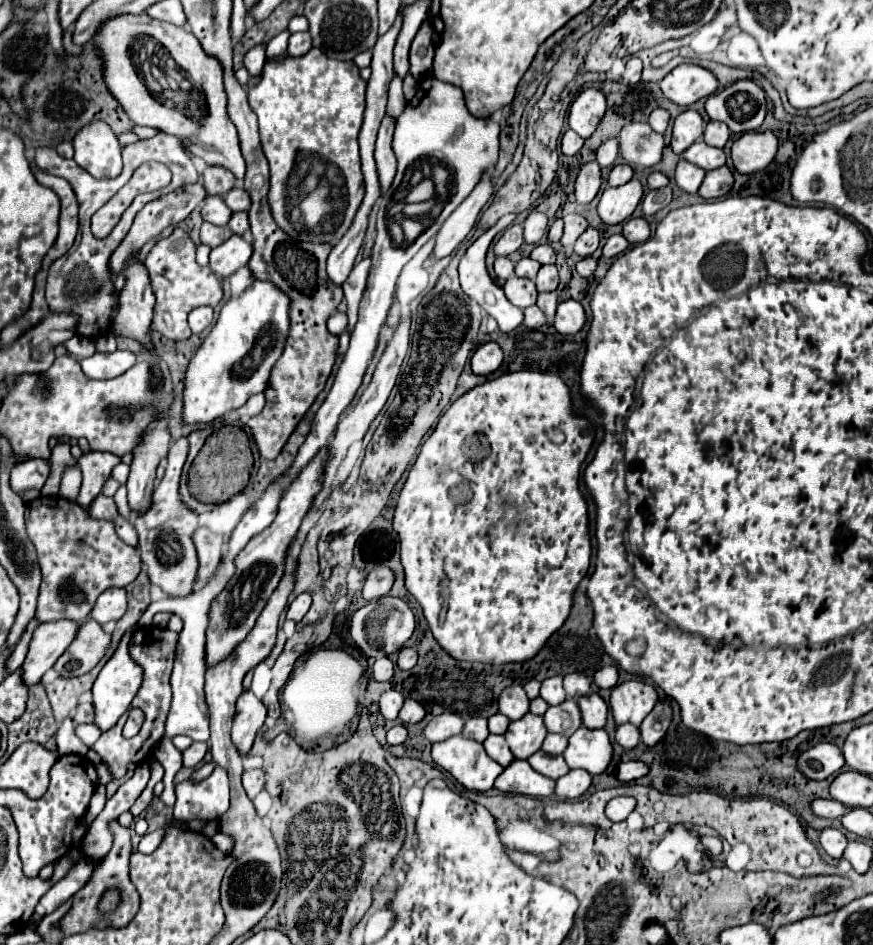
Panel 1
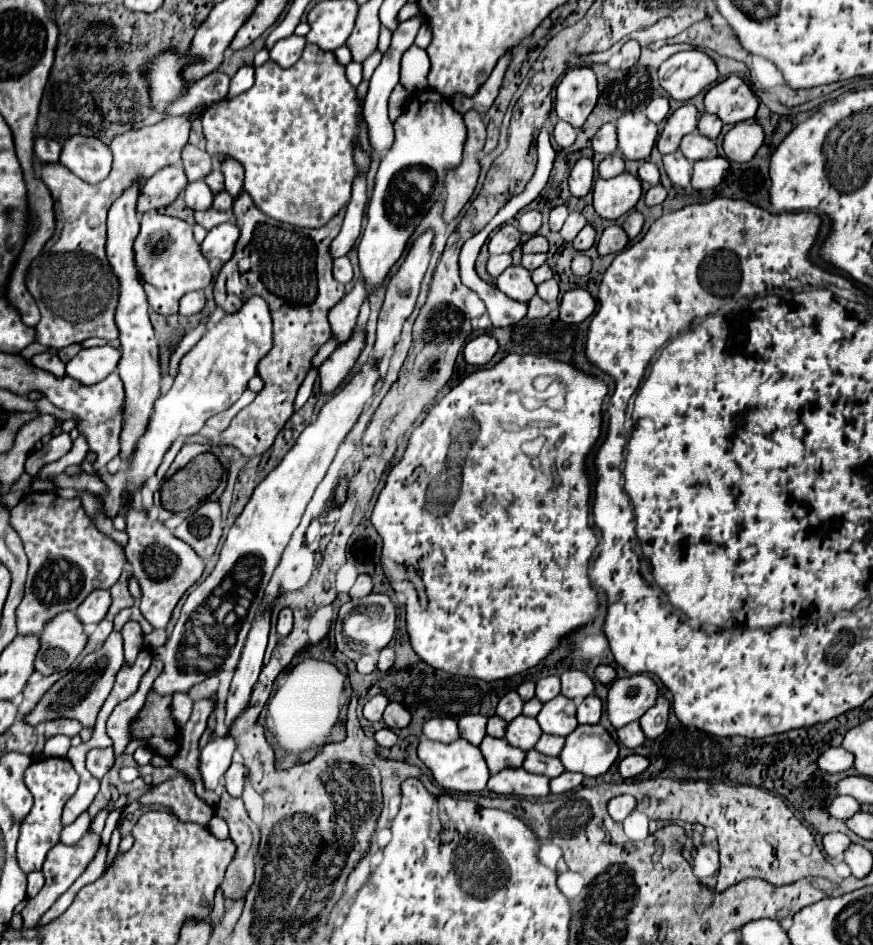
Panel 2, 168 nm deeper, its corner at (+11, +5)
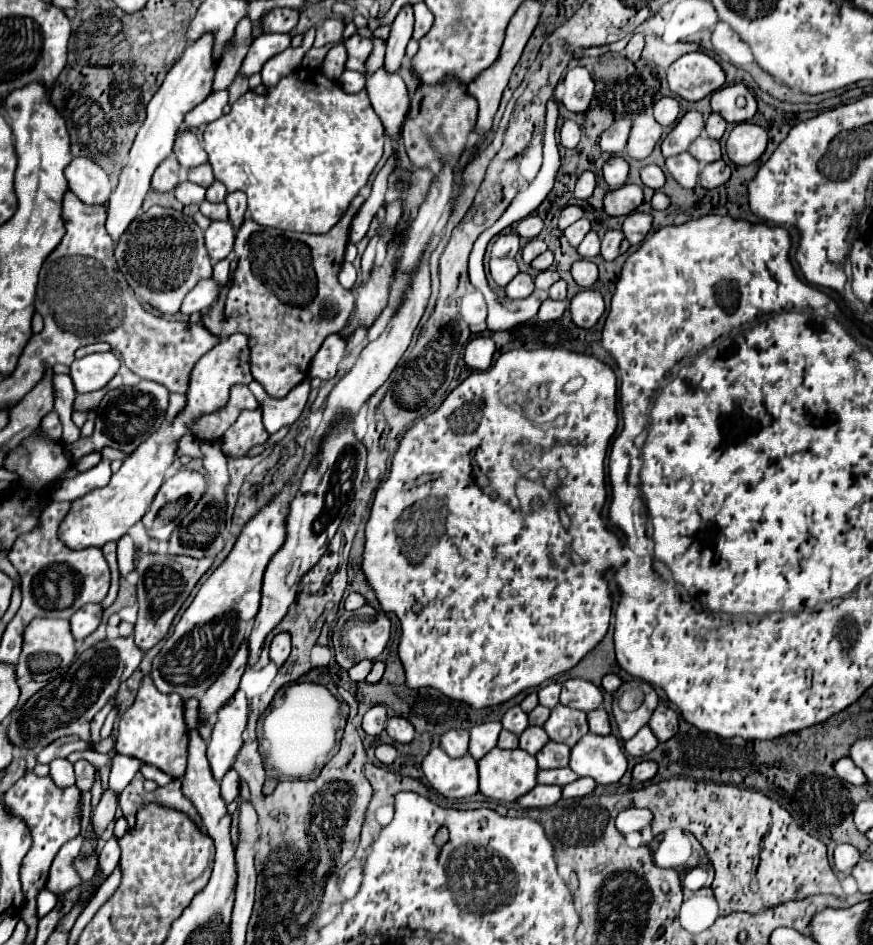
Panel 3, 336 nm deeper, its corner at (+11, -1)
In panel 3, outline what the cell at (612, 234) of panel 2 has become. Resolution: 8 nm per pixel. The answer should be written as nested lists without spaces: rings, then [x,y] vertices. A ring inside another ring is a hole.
[[[607,231],[601,241],[601,257],[605,261],[613,261],[629,249],[629,241],[625,239],[623,231]]]

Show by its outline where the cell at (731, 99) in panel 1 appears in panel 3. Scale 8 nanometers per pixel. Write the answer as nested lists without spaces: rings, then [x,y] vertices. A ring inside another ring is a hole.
[[[743,83],[721,87],[711,95],[713,113],[721,115],[727,123],[745,123],[757,113],[757,101]]]

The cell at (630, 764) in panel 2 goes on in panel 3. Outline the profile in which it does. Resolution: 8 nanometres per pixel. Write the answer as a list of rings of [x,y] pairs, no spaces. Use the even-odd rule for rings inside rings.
[[[655,761],[637,763],[637,765],[633,767],[633,771],[631,771],[631,775],[633,775],[635,781],[647,781],[647,779],[651,779],[655,773],[657,773],[657,763],[655,763]]]

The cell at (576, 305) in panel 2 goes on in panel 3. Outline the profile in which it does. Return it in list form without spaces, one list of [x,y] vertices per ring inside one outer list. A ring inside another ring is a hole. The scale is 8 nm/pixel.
[[[581,291],[571,299],[571,319],[577,327],[591,329],[605,311],[605,303],[599,291]]]

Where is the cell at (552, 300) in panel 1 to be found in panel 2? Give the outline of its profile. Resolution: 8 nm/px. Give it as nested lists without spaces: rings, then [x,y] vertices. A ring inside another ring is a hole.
[[[549,279],[549,281],[541,283],[541,285],[537,287],[537,295],[543,297],[547,303],[555,305],[555,303],[557,303],[557,297],[559,297],[559,283],[557,283],[555,279]]]

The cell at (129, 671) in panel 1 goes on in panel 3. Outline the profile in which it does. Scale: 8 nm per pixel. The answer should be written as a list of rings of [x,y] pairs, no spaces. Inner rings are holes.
[[[79,759],[75,763],[75,775],[77,775],[77,787],[83,789],[83,791],[89,791],[91,785],[93,785],[93,773],[95,773],[95,767],[89,765],[89,761],[85,759]]]

